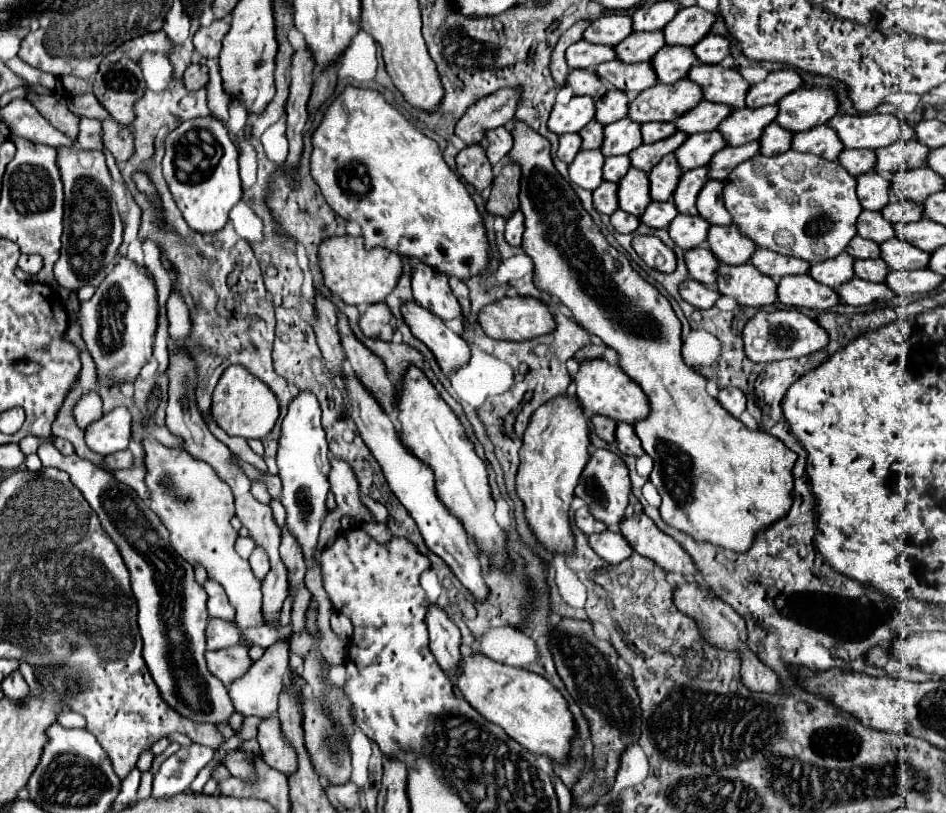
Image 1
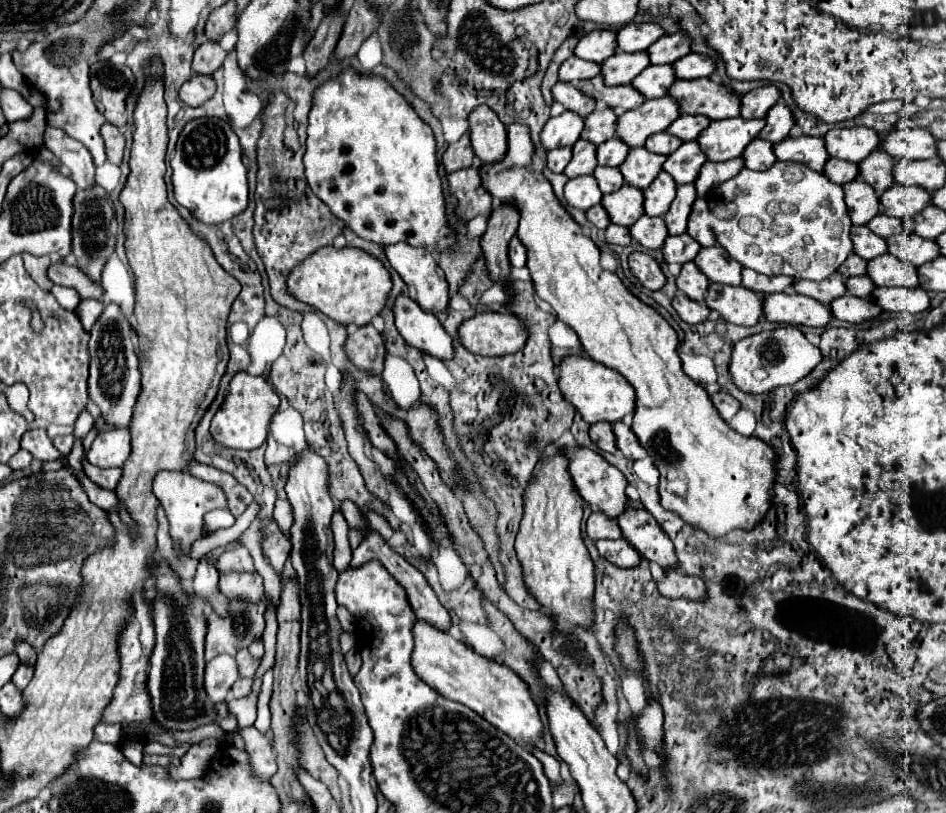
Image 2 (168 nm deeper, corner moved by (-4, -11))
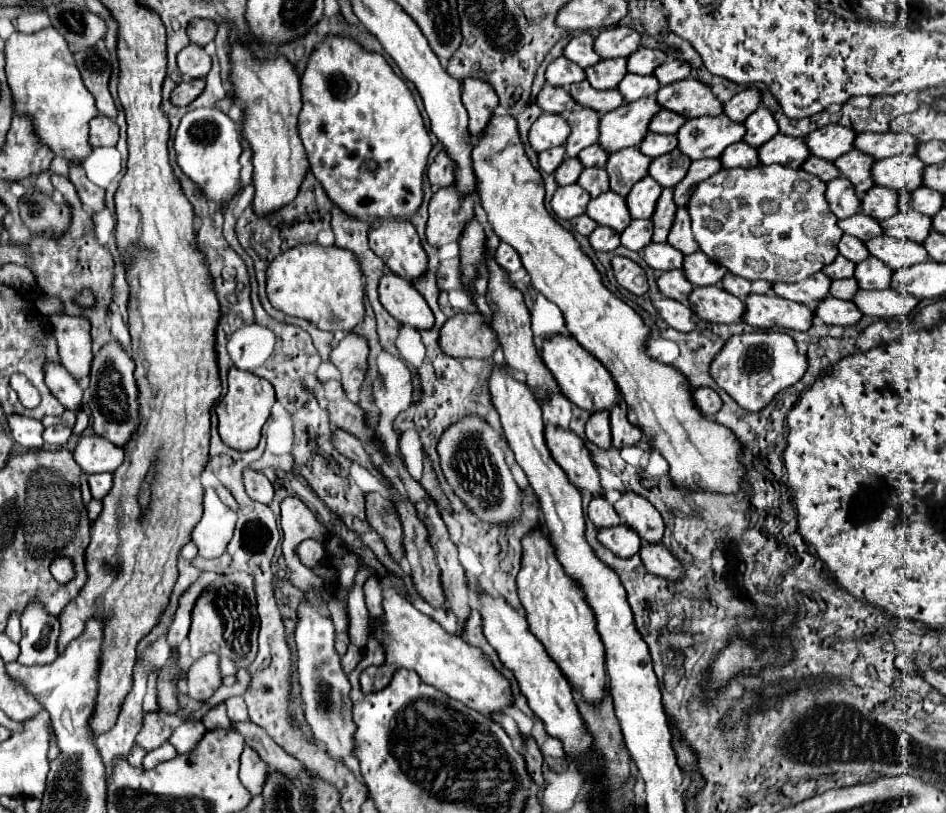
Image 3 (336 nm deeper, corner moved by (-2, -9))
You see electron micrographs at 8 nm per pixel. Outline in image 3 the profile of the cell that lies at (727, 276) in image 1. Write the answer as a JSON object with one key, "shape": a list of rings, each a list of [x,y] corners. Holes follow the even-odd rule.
{"shape":[[[719,286],[693,288],[689,294],[689,308],[701,320],[715,324],[733,324],[741,320],[745,312],[745,304],[737,296],[723,292]]]}

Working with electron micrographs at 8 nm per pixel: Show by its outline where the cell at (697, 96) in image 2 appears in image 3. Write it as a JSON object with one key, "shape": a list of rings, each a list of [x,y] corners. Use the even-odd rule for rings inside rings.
{"shape":[[[681,80],[669,86],[663,86],[657,92],[657,102],[681,114],[683,118],[699,118],[699,116],[717,116],[723,112],[721,102],[713,96],[711,88],[699,80]],[[673,90],[677,96],[673,96]]]}

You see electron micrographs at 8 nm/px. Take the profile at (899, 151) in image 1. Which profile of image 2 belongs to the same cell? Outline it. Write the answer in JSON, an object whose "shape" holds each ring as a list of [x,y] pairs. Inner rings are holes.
{"shape":[[[877,150],[871,156],[867,156],[863,162],[859,162],[859,174],[867,184],[871,184],[875,188],[877,194],[883,194],[887,188],[891,188],[895,184],[895,180],[893,180],[895,162],[897,160],[893,160],[893,156]]]}

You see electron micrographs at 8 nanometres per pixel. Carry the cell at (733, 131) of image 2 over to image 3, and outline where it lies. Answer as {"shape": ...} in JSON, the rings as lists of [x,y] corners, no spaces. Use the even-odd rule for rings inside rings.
{"shape":[[[725,114],[713,118],[691,118],[677,132],[677,148],[691,160],[719,158],[719,154],[743,140],[745,126],[729,120]]]}

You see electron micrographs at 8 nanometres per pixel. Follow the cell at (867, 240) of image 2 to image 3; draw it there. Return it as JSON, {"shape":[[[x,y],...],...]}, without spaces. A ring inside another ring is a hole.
{"shape":[[[843,234],[841,242],[839,242],[839,254],[845,256],[847,260],[855,262],[855,264],[869,258],[869,250],[865,248],[865,244],[859,238],[853,238],[853,236],[847,236],[847,234]]]}

